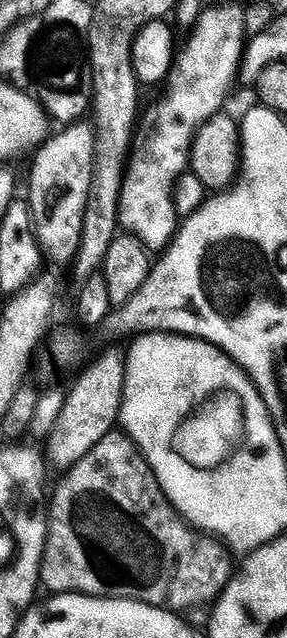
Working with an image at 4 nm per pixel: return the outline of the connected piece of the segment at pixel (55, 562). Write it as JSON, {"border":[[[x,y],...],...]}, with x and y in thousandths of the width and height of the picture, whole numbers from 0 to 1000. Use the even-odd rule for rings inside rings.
{"border":[[[425,674],[387,676],[289,721],[244,738],[230,740],[233,765],[171,788],[171,824],[164,829],[164,853],[150,862],[150,878],[136,893],[136,912],[153,922],[167,920],[178,933],[321,933],[341,939],[460,939],[481,945],[516,945],[537,951],[568,951],[578,958],[652,961],[662,951],[707,951],[746,947],[777,931],[794,914],[812,906],[805,889],[808,865],[753,840],[711,835],[666,824],[638,812],[631,803],[589,785],[589,779],[561,766],[533,735],[512,726],[512,715],[488,707],[484,699],[456,690],[456,683]]]}

